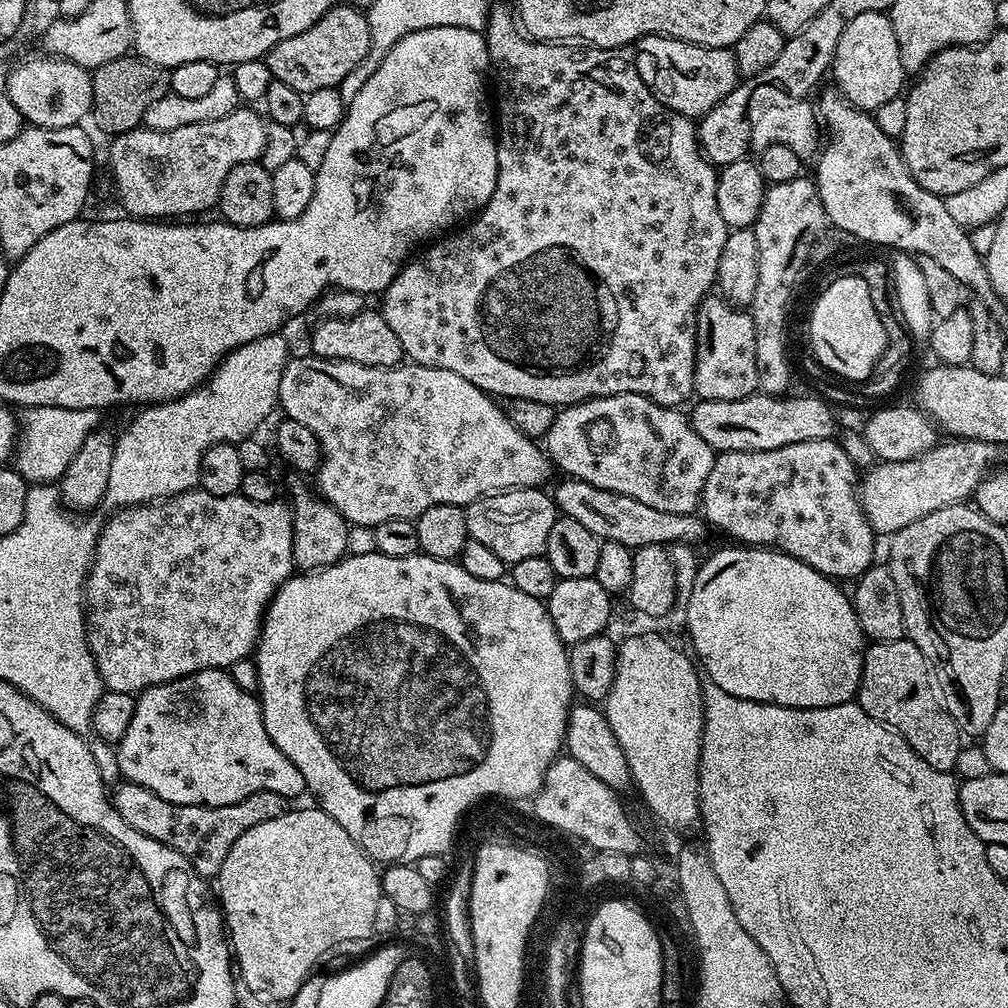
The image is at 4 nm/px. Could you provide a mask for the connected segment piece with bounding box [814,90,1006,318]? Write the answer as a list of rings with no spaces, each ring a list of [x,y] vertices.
[[[829,90],[821,98],[820,104],[818,103],[818,116],[826,129],[826,143],[821,147],[818,159],[815,161],[817,164],[814,183],[822,198],[826,219],[847,229],[850,234],[856,236],[857,241],[885,244],[888,250],[899,250],[915,254],[917,257],[934,258],[934,262],[939,262],[950,274],[954,274],[954,278],[958,278],[960,285],[967,291],[969,288],[973,292],[971,295],[985,304],[996,317],[1003,317],[1006,304],[992,288],[984,265],[984,256],[974,250],[969,233],[964,227],[950,218],[944,200],[930,194],[930,190],[918,186],[918,182],[906,166],[897,141],[893,137],[882,134],[882,130],[878,130],[875,115],[854,107],[835,91]]]

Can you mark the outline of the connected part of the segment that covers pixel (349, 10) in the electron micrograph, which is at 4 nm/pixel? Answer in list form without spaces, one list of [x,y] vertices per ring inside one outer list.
[[[342,2],[326,10],[326,14],[322,14],[322,18],[310,26],[310,30],[302,30],[302,34],[294,34],[294,38],[286,38],[275,44],[263,61],[272,79],[286,82],[286,86],[307,94],[314,90],[339,88],[342,78],[346,78],[346,74],[350,74],[350,70],[354,70],[354,66],[366,58],[369,50],[367,15],[361,9],[353,8],[351,3]]]

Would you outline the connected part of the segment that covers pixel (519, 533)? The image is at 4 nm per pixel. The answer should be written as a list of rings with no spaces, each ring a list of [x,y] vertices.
[[[511,488],[509,492],[493,492],[491,496],[475,500],[474,503],[464,508],[469,537],[483,542],[488,549],[494,550],[494,554],[498,554],[498,558],[502,558],[508,566],[522,562],[522,558],[544,555],[546,538],[550,538],[550,526],[554,526],[557,515],[555,499],[549,493],[547,496],[540,488]]]

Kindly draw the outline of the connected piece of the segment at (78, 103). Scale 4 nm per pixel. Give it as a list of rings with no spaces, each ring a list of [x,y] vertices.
[[[39,55],[21,64],[13,63],[7,69],[6,91],[10,102],[18,106],[21,116],[33,128],[77,127],[81,123],[80,119],[92,111],[92,77],[89,69],[62,60],[59,56]]]

